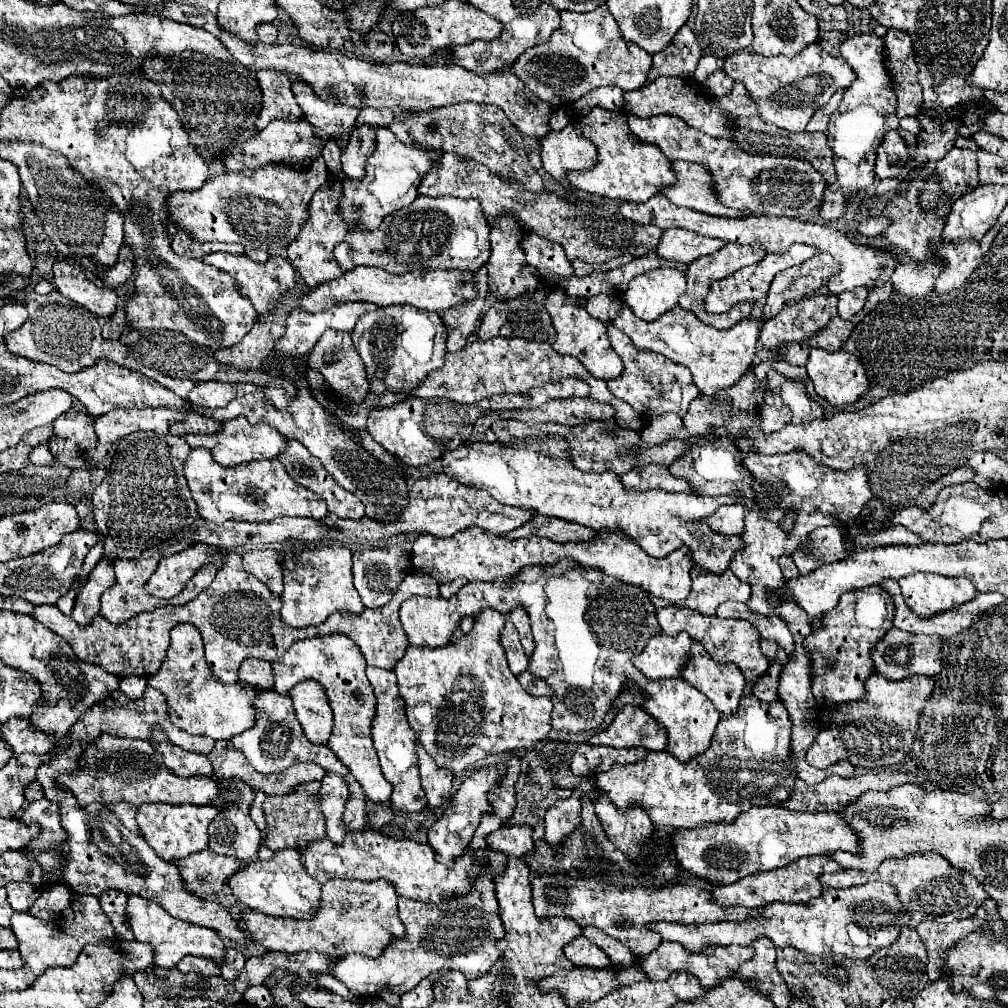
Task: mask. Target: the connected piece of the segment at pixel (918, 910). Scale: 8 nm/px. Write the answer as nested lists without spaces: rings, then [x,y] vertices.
[[[937,853],[911,855],[905,859],[887,859],[885,863],[881,863],[881,867],[875,873],[843,869],[837,873],[821,875],[821,883],[825,883],[825,887],[829,887],[829,889],[831,887],[847,889],[847,887],[855,887],[855,885],[865,885],[869,881],[885,881],[885,883],[897,887],[897,893],[901,895],[901,901],[905,903],[905,907],[909,907],[909,915],[915,925],[923,923],[923,921],[953,923],[959,919],[973,917],[977,913],[977,909],[981,907],[981,903],[989,899],[983,885],[971,873],[953,867],[945,857],[941,857]]]

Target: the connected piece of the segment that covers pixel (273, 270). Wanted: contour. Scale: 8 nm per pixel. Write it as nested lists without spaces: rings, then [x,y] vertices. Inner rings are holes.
[[[213,253],[213,255],[207,255],[203,261],[209,263],[209,265],[213,265],[213,267],[217,267],[217,269],[227,271],[233,277],[233,281],[237,283],[237,289],[241,291],[241,295],[249,297],[251,303],[255,305],[259,319],[265,319],[269,313],[273,313],[273,305],[287,291],[291,291],[297,285],[297,273],[295,273],[293,265],[287,259],[283,259],[283,257],[269,257],[267,263],[255,263],[247,255]]]

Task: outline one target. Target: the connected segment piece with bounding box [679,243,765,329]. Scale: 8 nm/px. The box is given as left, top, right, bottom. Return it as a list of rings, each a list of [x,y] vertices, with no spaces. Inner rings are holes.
[[[727,243],[721,251],[713,253],[713,255],[705,255],[701,259],[695,259],[693,263],[689,263],[689,275],[687,275],[687,291],[685,295],[679,297],[679,305],[683,309],[689,309],[693,311],[701,321],[717,327],[717,329],[729,329],[733,325],[737,325],[741,319],[747,319],[751,315],[751,309],[753,309],[753,301],[745,301],[743,307],[733,307],[733,311],[729,311],[729,315],[713,315],[713,313],[707,313],[705,311],[705,295],[709,293],[709,287],[713,281],[719,281],[719,279],[725,279],[727,275],[747,267],[747,265],[753,265],[753,263],[759,263],[761,259],[765,257],[765,249],[761,245],[733,245],[733,243]]]

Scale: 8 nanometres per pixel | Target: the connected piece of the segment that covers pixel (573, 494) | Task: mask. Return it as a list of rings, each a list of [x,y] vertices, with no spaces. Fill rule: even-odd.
[[[553,437],[541,443],[513,443],[509,447],[501,447],[499,443],[467,443],[453,451],[445,451],[443,467],[449,477],[487,491],[503,505],[533,511],[535,515],[559,517],[591,527],[595,531],[609,529],[613,533],[625,533],[627,537],[637,541],[651,557],[667,557],[671,551],[685,545],[691,551],[691,561],[715,575],[725,573],[733,555],[745,545],[741,535],[715,533],[705,523],[705,519],[713,515],[721,505],[741,503],[747,509],[759,511],[753,499],[699,497],[659,489],[627,489],[621,483],[621,477],[613,471],[577,471],[573,463],[569,463],[569,455],[565,455],[565,443]]]

